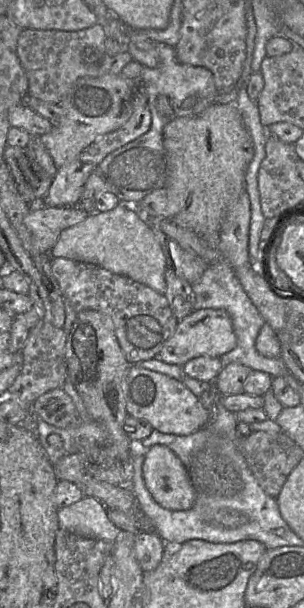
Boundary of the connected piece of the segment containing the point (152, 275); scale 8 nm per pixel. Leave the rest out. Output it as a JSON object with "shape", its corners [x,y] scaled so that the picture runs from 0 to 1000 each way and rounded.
{"shape":[[[395,334],[352,349],[293,350],[276,363],[201,382],[161,419],[168,424],[299,433],[520,482],[539,484],[546,479],[553,434],[526,391],[507,383],[490,362],[431,337]]]}

